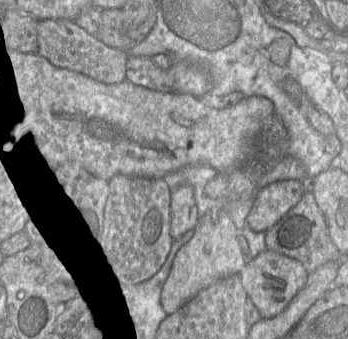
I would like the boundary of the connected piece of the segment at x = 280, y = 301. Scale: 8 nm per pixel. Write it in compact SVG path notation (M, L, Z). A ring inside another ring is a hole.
M265 250L247 262L239 276L247 295L258 308L262 318L273 318L283 312L304 287L309 273L300 261Z

